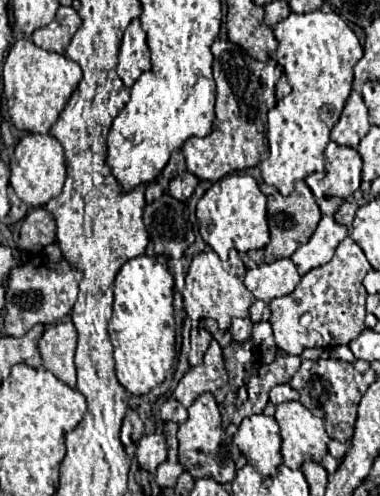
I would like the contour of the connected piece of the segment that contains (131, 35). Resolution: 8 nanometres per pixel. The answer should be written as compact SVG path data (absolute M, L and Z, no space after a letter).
M133 19L121 41L117 75L121 77L125 87L131 87L139 79L139 75L149 69L151 69L151 57L145 41L145 31L141 29L139 19Z

